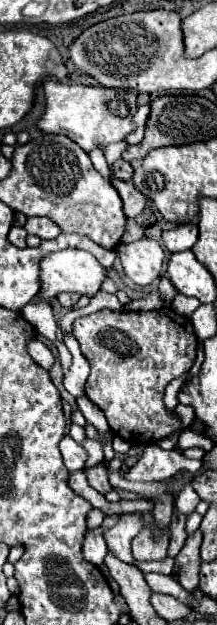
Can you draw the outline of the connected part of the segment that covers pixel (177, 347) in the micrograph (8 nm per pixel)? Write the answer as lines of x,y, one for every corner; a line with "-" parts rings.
172,309
154,311
98,311
74,321
74,335
80,343
82,355
90,363
90,377
86,381
86,395
104,411
112,431
132,445
156,443
182,429
176,411
164,405
164,389
170,381
182,377
196,359
198,337
190,319
176,315

